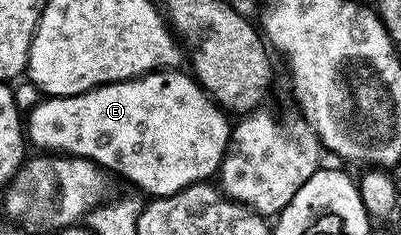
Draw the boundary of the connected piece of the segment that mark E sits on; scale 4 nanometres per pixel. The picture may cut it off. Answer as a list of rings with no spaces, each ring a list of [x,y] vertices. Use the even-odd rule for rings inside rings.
[[[155,70],[133,80],[99,85],[76,96],[44,98],[28,112],[25,133],[34,148],[41,148],[38,150],[84,157],[112,174],[119,173],[152,198],[168,197],[189,185],[210,180],[220,170],[232,140],[233,127],[225,116],[224,110],[188,72]]]

